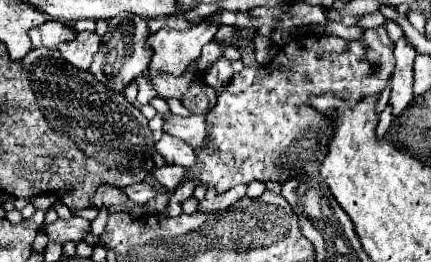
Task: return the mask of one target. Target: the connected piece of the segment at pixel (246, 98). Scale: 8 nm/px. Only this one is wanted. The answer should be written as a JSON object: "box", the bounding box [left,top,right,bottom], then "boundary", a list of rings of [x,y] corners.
{"box":[183,26,395,194],"boundary":[[[377,26],[363,30],[363,36],[359,40],[343,40],[337,36],[309,36],[305,40],[291,42],[283,48],[283,68],[281,68],[281,58],[275,60],[277,64],[271,62],[267,66],[257,66],[257,68],[245,66],[241,72],[233,76],[233,82],[221,92],[219,106],[207,112],[205,148],[201,148],[201,152],[197,154],[195,164],[187,168],[183,182],[191,180],[197,186],[215,188],[221,194],[237,184],[251,184],[253,180],[283,184],[289,178],[317,172],[321,160],[329,150],[329,140],[333,138],[333,122],[325,114],[317,112],[311,106],[309,98],[313,94],[321,96],[329,92],[329,94],[337,94],[353,108],[365,96],[379,96],[385,90],[395,70],[393,46],[395,44],[387,36],[385,26]]]}

